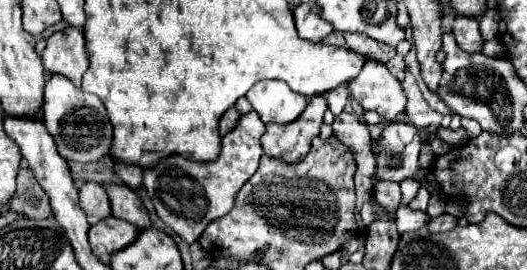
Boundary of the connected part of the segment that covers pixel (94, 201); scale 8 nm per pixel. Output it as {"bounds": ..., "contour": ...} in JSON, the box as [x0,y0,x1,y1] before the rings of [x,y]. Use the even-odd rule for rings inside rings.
{"bounds":[80,183,110,225],"contour":[[[84,183],[80,187],[80,207],[88,217],[88,223],[94,225],[106,217],[110,217],[110,201],[102,185]]]}

